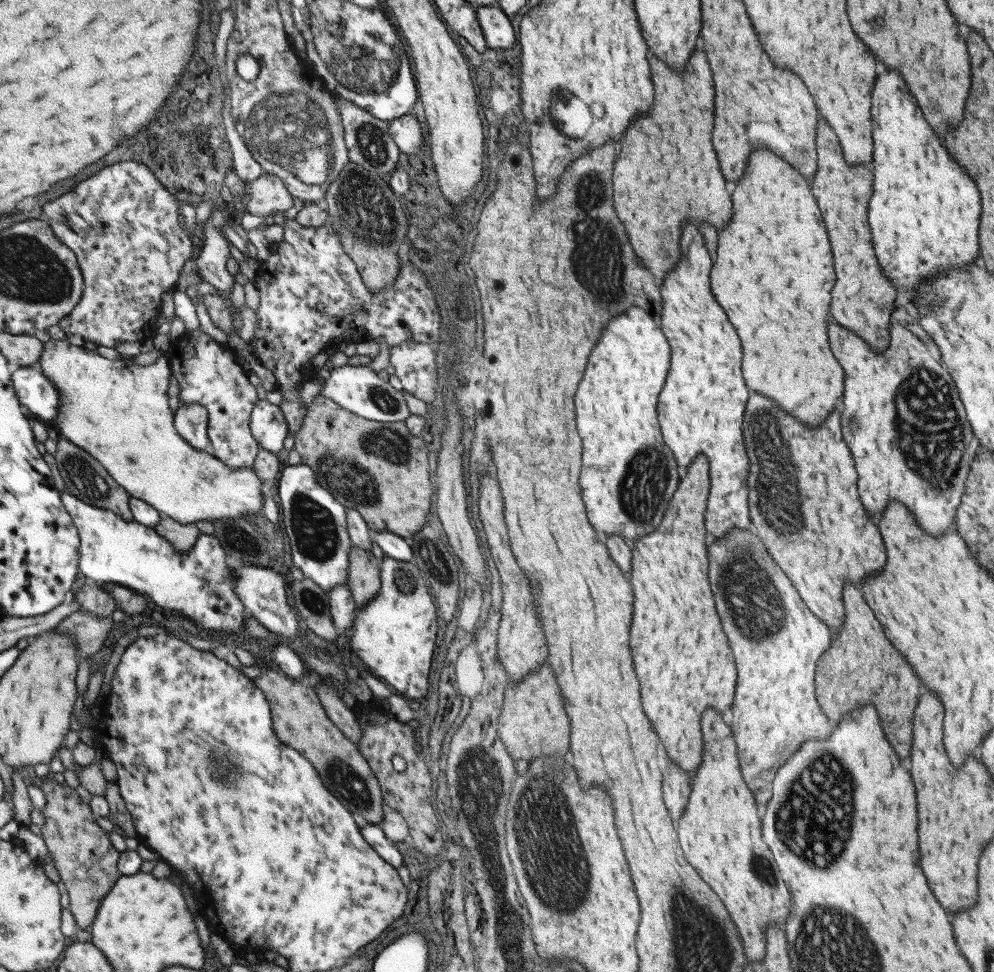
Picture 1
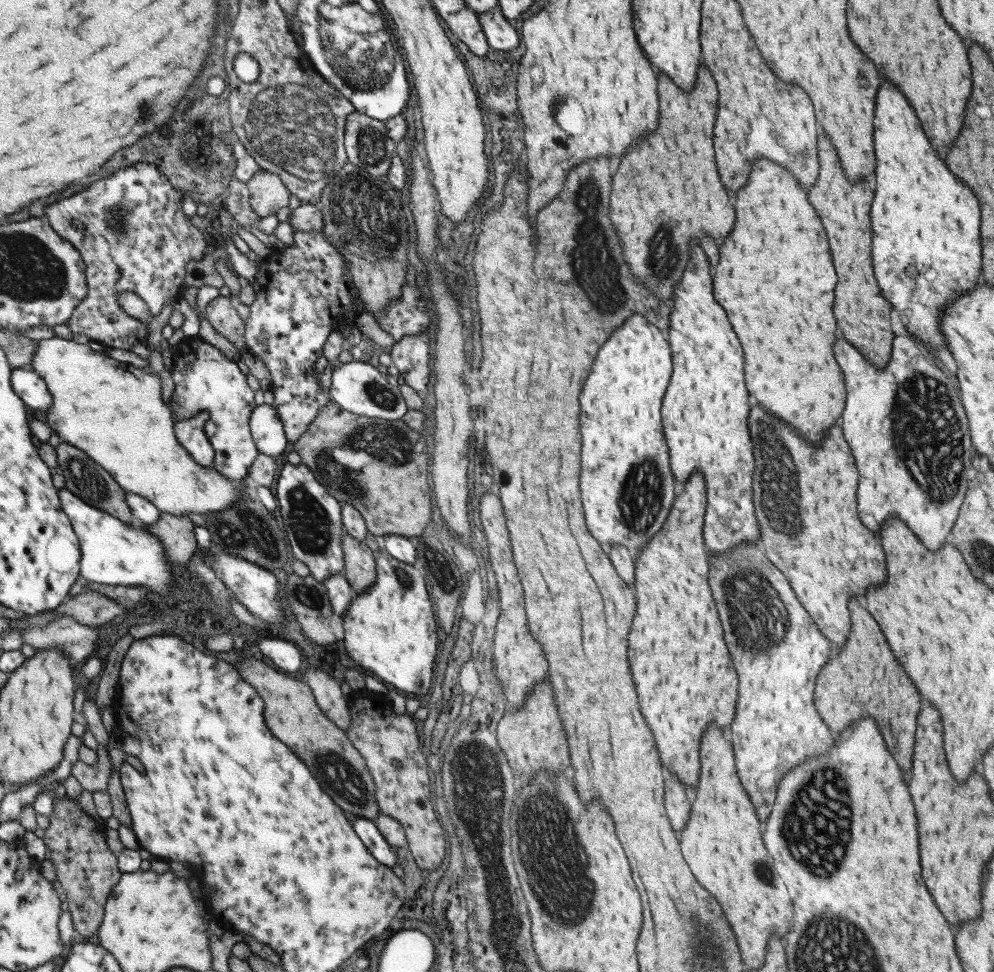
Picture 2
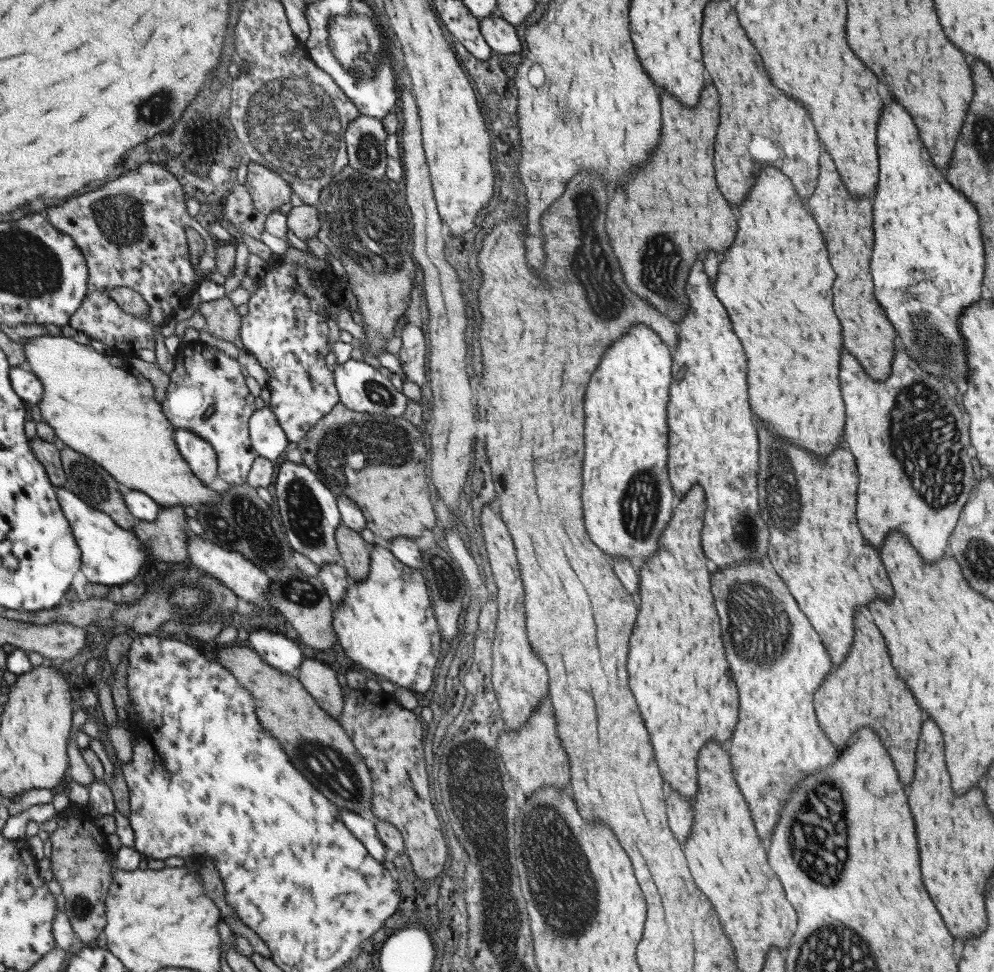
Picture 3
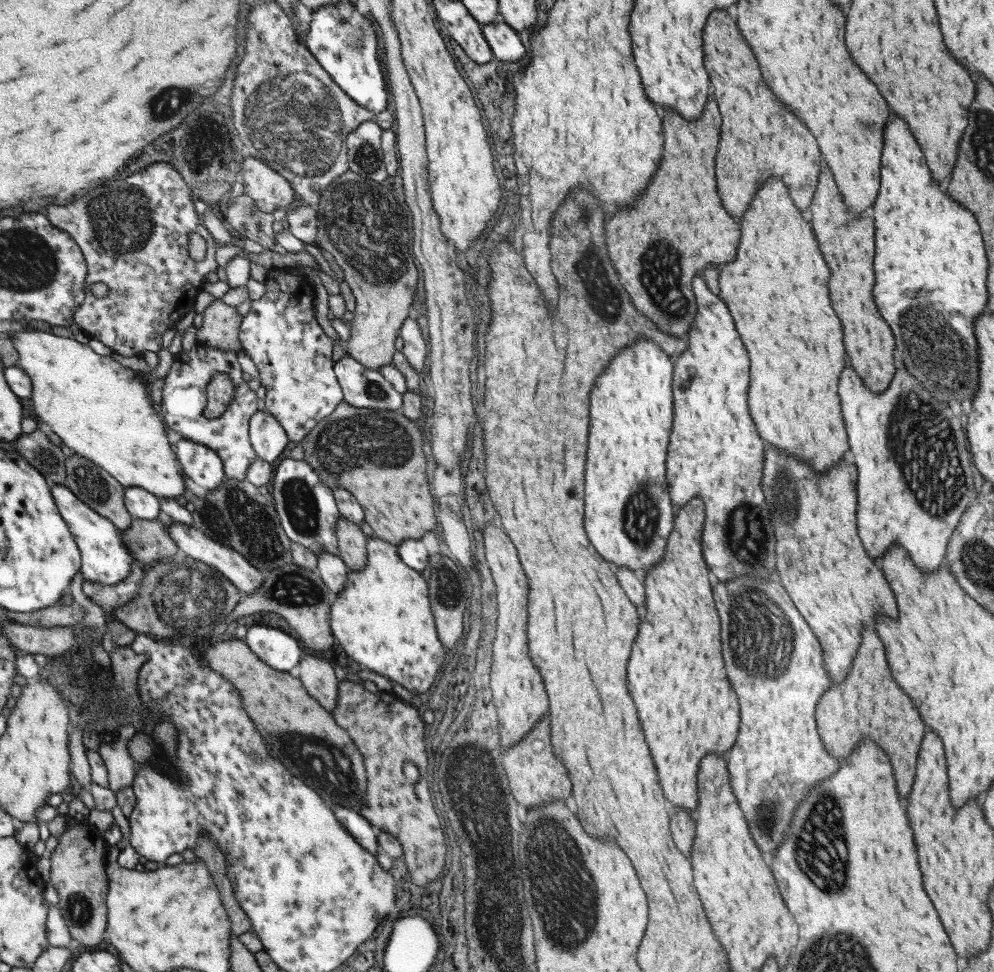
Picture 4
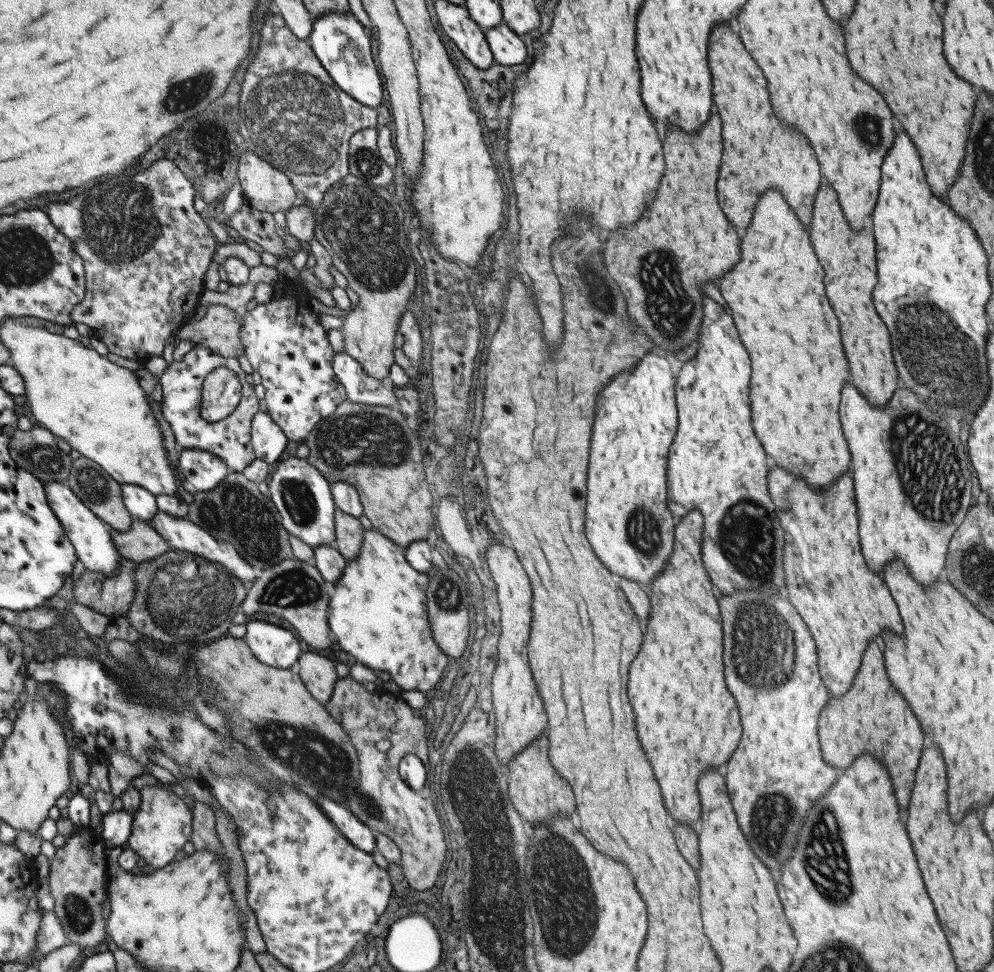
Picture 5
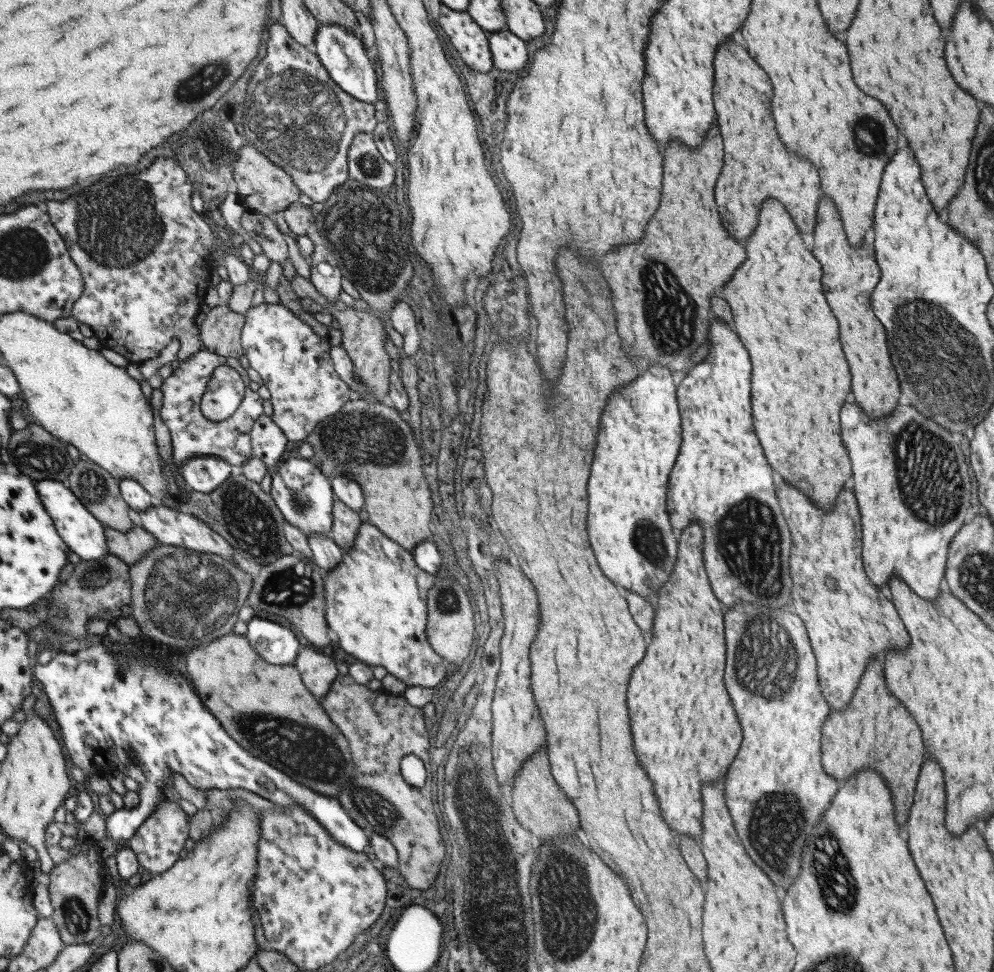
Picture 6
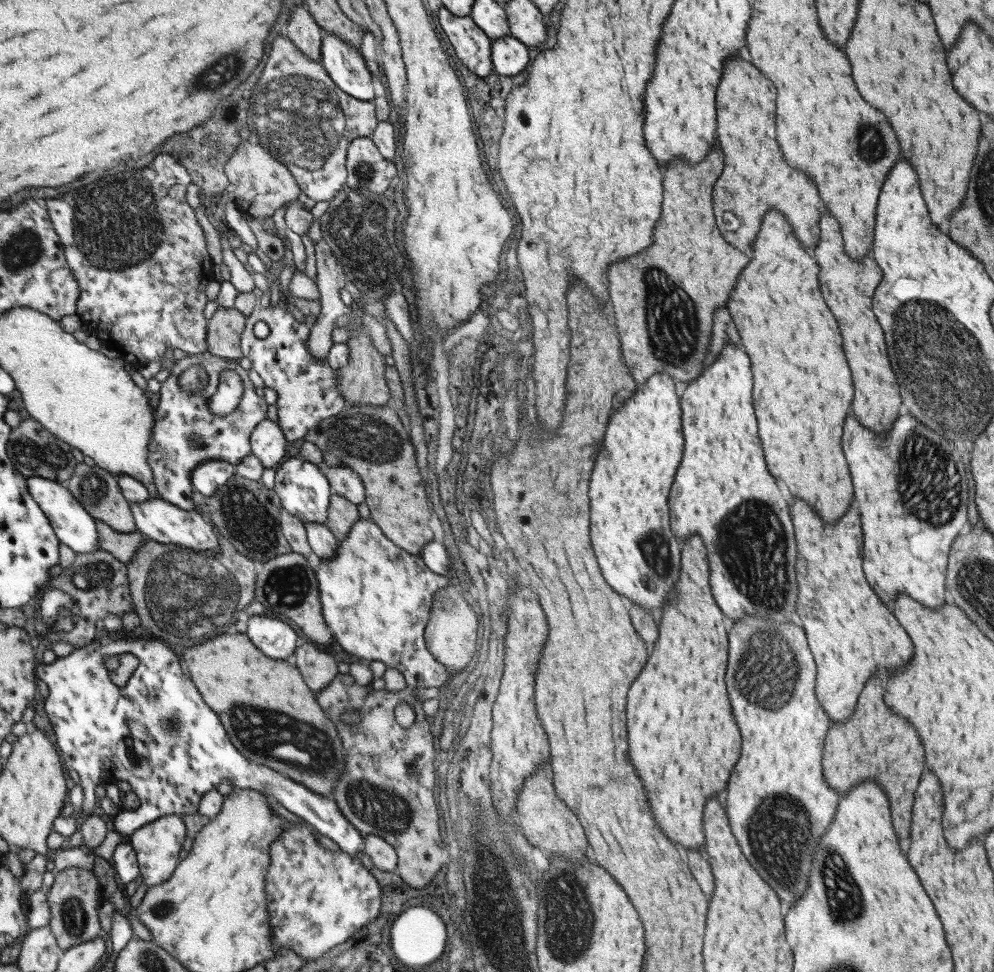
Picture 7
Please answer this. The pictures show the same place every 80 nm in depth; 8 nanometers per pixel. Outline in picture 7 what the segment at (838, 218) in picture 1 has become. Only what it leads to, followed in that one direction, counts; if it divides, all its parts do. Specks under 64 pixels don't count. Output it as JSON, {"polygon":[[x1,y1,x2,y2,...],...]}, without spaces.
{"polygon":[[821,214,819,220,819,242,815,246,815,260,819,266,819,290,821,296,835,316,841,338,843,338,843,354,851,370,853,378,853,404,851,412,859,420,861,426,869,428,873,434,883,436,897,418,901,400,899,400,899,386,887,360,887,350,883,344,883,334,879,324,875,322,871,307,872,294,875,286,881,280,881,269,870,257,863,258,861,262,851,262,841,244,841,234,837,222,833,222,831,214]]}

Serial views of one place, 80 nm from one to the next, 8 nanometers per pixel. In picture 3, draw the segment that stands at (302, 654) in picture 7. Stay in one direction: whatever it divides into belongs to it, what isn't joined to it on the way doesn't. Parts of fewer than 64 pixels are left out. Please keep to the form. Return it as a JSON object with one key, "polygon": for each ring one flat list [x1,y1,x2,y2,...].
{"polygon":[[311,658,302,660,298,668,297,679,301,686,313,697,319,708,336,720,341,714,343,699,335,672]]}

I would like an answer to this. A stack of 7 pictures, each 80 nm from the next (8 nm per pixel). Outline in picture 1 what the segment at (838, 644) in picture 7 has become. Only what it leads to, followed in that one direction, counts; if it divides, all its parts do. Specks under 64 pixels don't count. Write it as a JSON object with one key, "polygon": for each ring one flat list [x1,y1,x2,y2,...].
{"polygon":[[759,394,747,399,741,432,745,452,749,456,747,475,747,503,753,533,765,546,773,562,791,580,803,604,833,633,843,622,841,590,845,582,859,586,859,582,885,564,881,536,875,524,865,516,857,494,857,473,854,460,840,431,839,412,831,412,825,422,813,430,781,412,771,400]]}

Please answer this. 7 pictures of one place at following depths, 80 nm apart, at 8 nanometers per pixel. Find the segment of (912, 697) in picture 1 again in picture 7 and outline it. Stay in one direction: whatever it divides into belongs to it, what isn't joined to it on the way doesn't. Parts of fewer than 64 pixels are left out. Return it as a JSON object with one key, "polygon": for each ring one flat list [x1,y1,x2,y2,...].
{"polygon":[[869,678,869,684,861,690,857,698,857,708,853,712,853,718,847,722,831,722,831,728,827,729,822,748,821,766,825,782,829,788,833,788,837,794,849,792,851,786,863,780,876,782,887,796,892,829,897,842,901,846,907,844,909,838,909,814,913,804,913,794,919,782,919,776,923,772,923,748,917,740,917,732,913,728,891,714,883,704,883,690,879,684,879,678]]}

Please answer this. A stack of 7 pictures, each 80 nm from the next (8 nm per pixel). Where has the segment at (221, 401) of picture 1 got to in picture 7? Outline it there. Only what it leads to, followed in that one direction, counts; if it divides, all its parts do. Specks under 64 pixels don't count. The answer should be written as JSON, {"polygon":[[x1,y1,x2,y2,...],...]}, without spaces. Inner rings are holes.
{"polygon":[[207,351,188,354,183,359,173,361,167,378,160,384,157,406,152,411,153,422,148,430,151,442,147,448,147,462,153,471,153,483,155,483,158,496,183,511,192,511,189,473,197,467,197,464,204,461,224,461,236,465,241,458,248,456,250,432,258,422,267,419,266,410,267,405,260,391,249,381,247,370,239,367,237,361,213,356],[193,364,198,364,208,374,207,384,199,394,186,392,177,386,179,374],[222,370,232,370,239,375,243,387,242,397,229,414,222,418,212,418,208,412,208,400,215,394]]}

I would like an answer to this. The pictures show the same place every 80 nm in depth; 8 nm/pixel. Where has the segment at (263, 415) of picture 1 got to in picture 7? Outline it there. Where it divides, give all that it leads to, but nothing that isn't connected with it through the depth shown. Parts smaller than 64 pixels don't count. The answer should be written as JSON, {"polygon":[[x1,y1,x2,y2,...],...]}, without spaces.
{"polygon":[[265,419,258,422,250,432,250,454,255,456,264,468,275,468,285,455,285,437,278,424]]}

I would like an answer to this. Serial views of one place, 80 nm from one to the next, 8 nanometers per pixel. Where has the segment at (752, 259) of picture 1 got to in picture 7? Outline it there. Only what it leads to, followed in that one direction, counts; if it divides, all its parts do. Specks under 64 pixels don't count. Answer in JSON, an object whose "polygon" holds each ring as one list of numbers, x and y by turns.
{"polygon":[[771,210,761,222,759,234,753,242,753,260,741,270,733,296,729,296,727,310,733,318,743,350,751,360,753,410,757,416,757,434,763,444,767,470,773,478,787,486,787,492,793,498,809,502,817,516,827,518,825,524,833,524,835,518,845,514,851,502,851,480,839,440,843,420,853,400,853,386,841,350,837,322,821,300,815,274,815,260,809,258,797,244,793,232,789,232,789,224,785,224,785,218]]}

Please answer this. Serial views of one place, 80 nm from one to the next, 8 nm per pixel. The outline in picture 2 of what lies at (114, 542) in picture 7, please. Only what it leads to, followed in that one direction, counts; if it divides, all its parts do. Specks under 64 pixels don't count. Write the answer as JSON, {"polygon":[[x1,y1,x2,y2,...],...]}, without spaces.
{"polygon":[[161,513,158,520,149,526,141,526,158,538,164,555,175,564,184,564,196,551,194,525,185,516,171,516]]}

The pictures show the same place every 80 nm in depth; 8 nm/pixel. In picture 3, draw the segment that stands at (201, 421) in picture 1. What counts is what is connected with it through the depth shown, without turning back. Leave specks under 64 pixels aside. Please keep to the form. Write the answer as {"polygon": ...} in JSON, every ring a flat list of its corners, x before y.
{"polygon":[[184,428,175,429,174,442,175,446,177,446,179,455,181,455,181,459,189,464,189,471,191,471,205,487,211,484,211,481,217,475,217,462,215,452,209,443,205,443,205,441,199,439,196,434,193,434,190,430,185,430]]}

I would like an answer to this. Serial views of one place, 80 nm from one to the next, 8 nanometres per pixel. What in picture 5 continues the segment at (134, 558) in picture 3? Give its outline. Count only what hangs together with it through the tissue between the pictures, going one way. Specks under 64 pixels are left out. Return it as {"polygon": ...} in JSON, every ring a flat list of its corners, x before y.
{"polygon":[[43,482,43,491,49,509,53,511,53,517,61,524,62,531,69,542,73,545,76,558,84,568,91,572,99,572,103,576,117,576,118,558,120,554,115,550,109,526,91,513,67,488,64,482]]}

